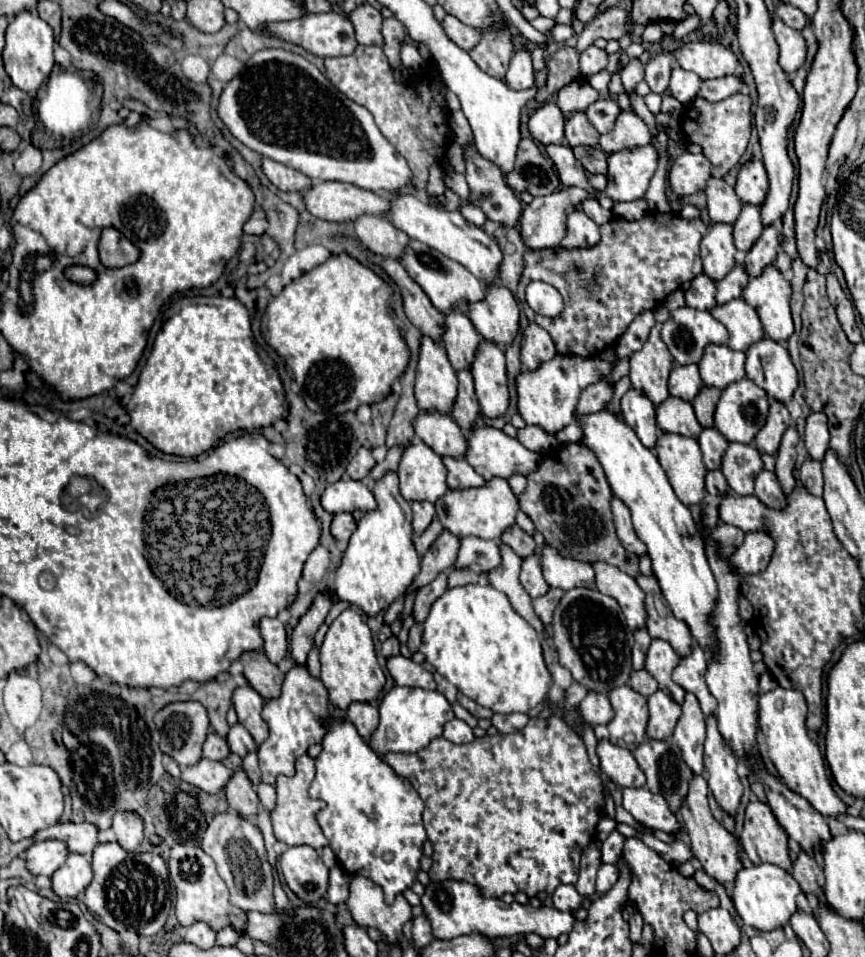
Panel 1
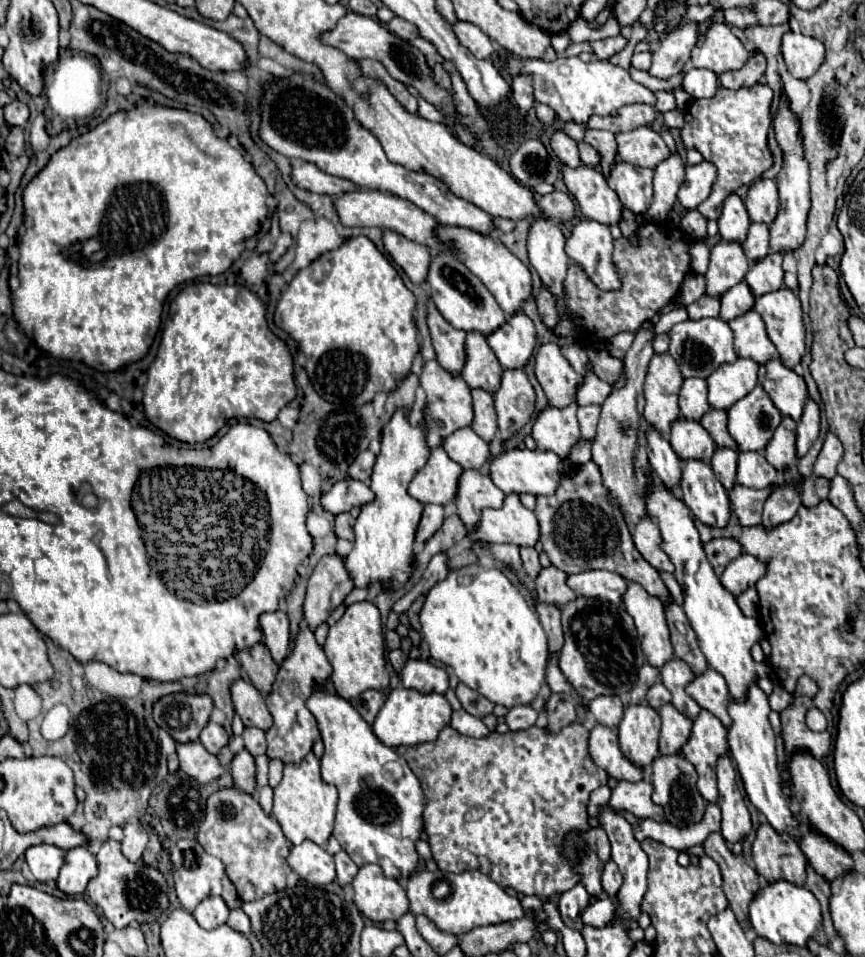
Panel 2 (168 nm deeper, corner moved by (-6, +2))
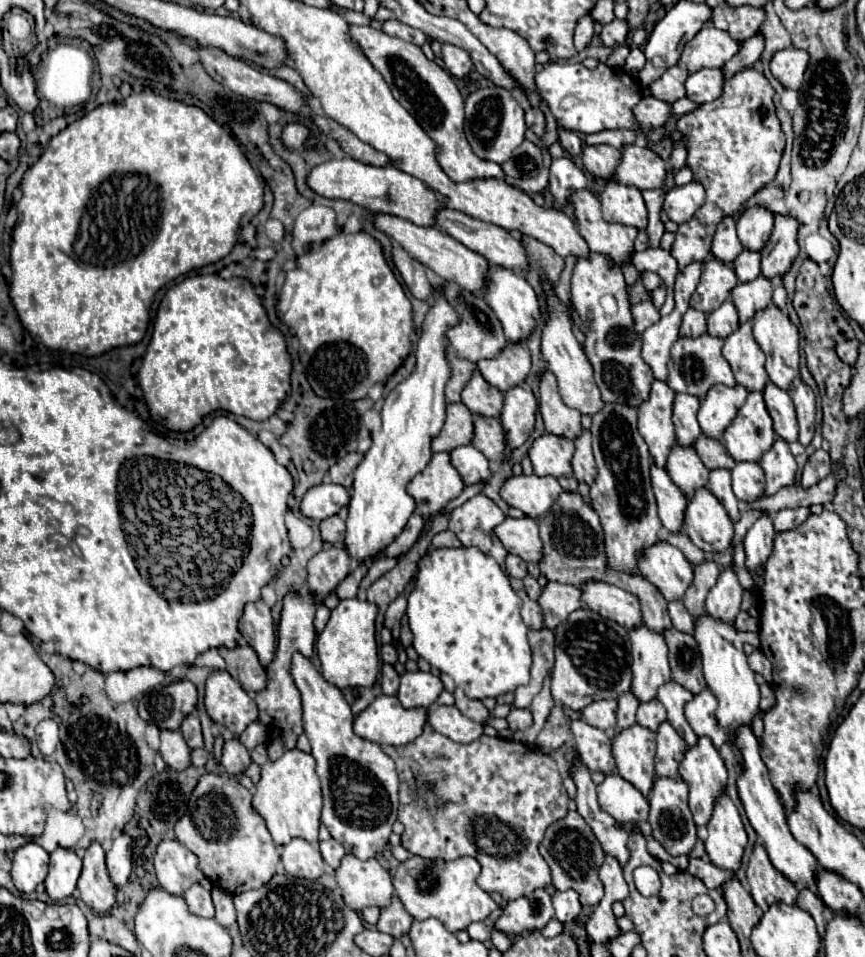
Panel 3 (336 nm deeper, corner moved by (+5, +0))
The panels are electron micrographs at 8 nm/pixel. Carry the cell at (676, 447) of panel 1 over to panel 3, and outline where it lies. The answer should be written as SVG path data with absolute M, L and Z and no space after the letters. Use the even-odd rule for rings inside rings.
M699 489L687 505L685 533L701 551L721 553L731 547L733 521L711 491Z

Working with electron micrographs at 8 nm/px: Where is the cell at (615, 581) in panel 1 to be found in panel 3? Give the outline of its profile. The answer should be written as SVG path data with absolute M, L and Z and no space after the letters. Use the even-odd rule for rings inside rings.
M645 625L629 631L631 635L631 655L633 655L633 681L631 693L637 701L647 703L657 697L657 687L671 679L671 669L667 661L667 645L663 635L649 631Z

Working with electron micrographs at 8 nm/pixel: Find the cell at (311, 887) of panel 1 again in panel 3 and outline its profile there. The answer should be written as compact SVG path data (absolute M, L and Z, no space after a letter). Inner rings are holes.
M293 839L283 847L283 865L287 873L293 877L303 877L303 879L319 879L325 873L325 861L311 843L305 839Z

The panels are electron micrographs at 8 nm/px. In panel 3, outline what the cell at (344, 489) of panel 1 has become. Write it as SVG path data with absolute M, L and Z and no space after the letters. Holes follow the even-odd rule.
M321 483L311 487L303 495L299 511L313 521L321 521L331 515L337 515L339 509L347 503L349 503L349 493L345 487L335 483Z

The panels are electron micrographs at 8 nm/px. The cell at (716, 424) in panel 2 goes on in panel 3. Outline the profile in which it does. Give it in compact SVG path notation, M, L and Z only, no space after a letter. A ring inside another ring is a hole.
M701 435L695 443L695 451L697 451L697 455L701 455L701 461L705 463L705 467L709 471L713 471L713 469L733 469L735 467L735 461L727 455L725 447L715 439Z

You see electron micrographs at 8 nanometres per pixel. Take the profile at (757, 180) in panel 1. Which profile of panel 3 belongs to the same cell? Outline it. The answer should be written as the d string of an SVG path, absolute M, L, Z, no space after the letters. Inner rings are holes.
M751 207L737 219L737 235L745 249L761 251L773 231L773 215L763 207Z

